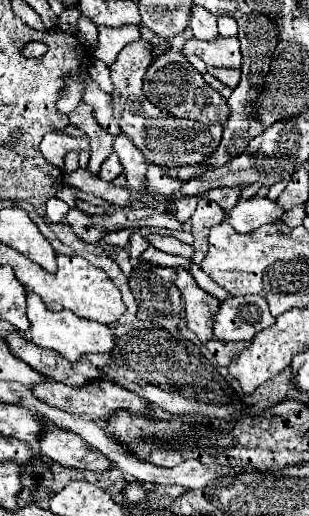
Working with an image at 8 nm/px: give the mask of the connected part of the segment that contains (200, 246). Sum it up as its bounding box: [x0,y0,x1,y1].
[190,198,224,264]

